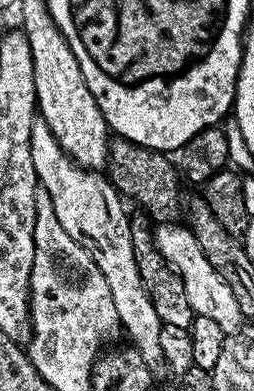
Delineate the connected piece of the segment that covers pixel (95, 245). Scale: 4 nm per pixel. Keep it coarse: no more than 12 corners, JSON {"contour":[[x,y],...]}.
{"contour":[[32,122],[30,159],[66,235],[98,263],[149,367],[162,326],[107,176]]}

